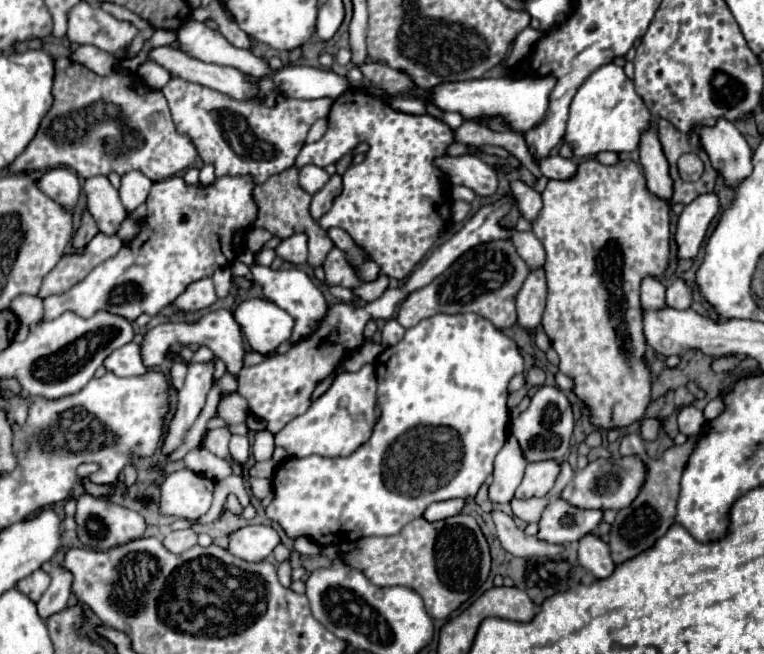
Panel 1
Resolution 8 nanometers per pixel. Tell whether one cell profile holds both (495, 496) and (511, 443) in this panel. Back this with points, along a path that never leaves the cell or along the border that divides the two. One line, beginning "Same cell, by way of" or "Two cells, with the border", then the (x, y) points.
Same cell, by way of (502, 496)

